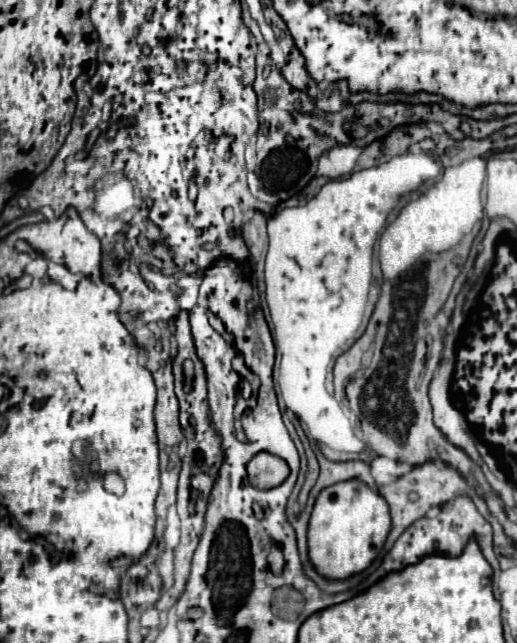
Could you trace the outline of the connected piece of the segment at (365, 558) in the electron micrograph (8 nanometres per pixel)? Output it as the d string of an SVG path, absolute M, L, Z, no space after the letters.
M359 481L335 483L315 501L309 525L309 559L317 573L327 579L347 579L355 573L365 571L373 559L381 553L387 533L391 529L391 515L387 501L377 491L361 485Z

